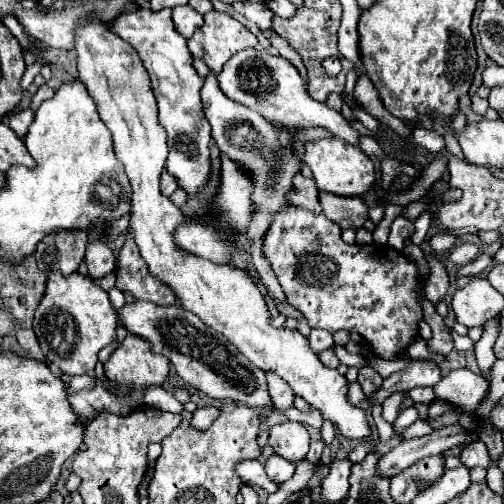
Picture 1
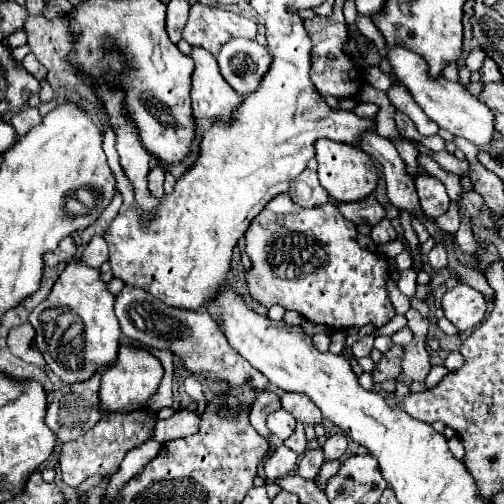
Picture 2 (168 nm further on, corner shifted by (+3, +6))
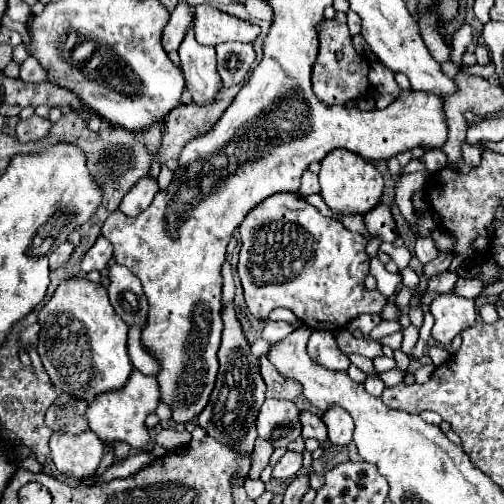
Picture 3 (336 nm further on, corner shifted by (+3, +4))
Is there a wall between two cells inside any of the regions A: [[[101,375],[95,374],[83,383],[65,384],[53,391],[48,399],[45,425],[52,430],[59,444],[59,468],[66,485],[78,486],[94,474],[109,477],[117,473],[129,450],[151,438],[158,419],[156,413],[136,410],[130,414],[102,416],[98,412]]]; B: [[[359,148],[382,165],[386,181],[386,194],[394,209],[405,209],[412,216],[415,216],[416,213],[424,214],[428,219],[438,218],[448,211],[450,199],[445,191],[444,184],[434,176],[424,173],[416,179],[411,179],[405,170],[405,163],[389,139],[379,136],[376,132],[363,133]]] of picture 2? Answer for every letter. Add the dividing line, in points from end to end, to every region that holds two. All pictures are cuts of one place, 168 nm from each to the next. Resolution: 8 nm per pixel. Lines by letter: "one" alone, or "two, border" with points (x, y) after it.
A: two, border (102, 416), (92, 427), (75, 439), (59, 444)
B: two, border (414, 179), (414, 186), (422, 213)

